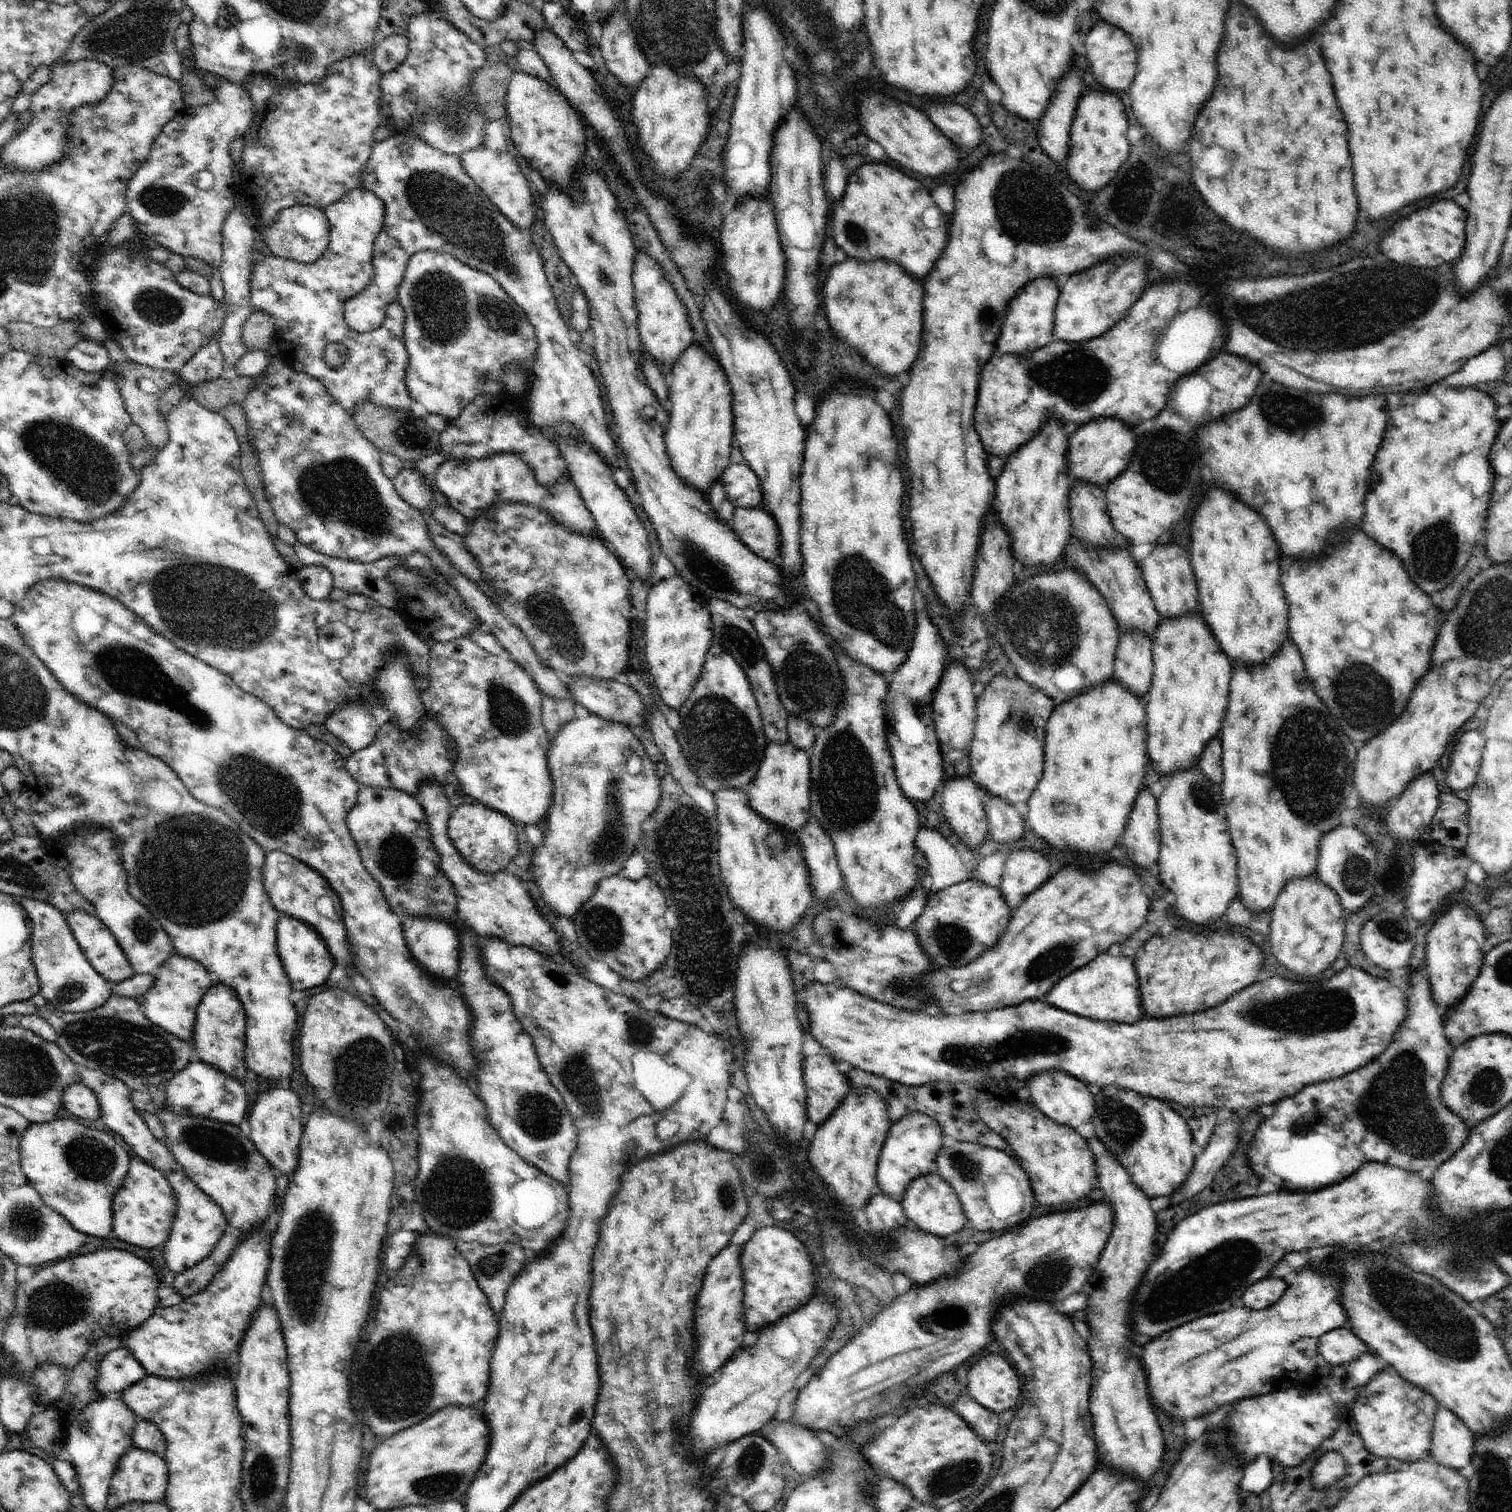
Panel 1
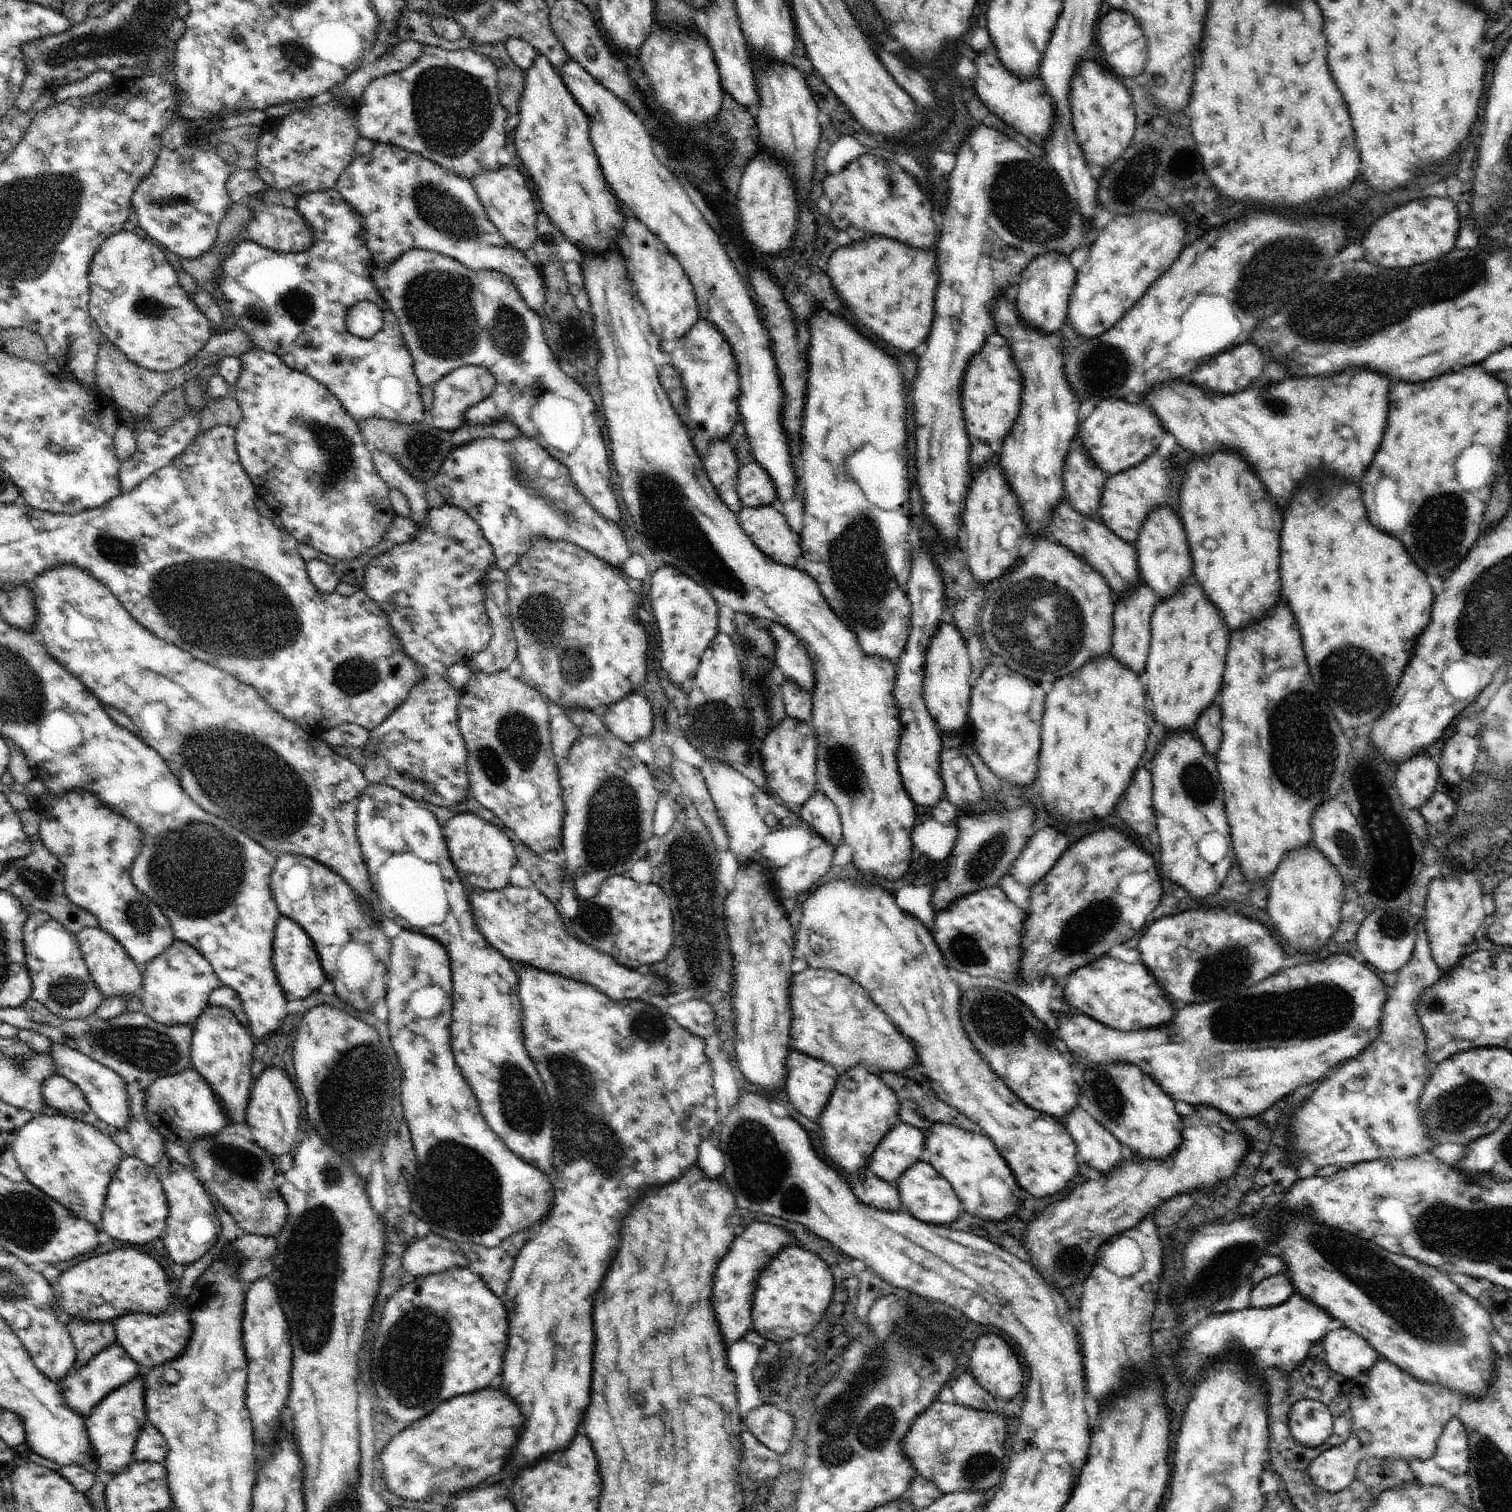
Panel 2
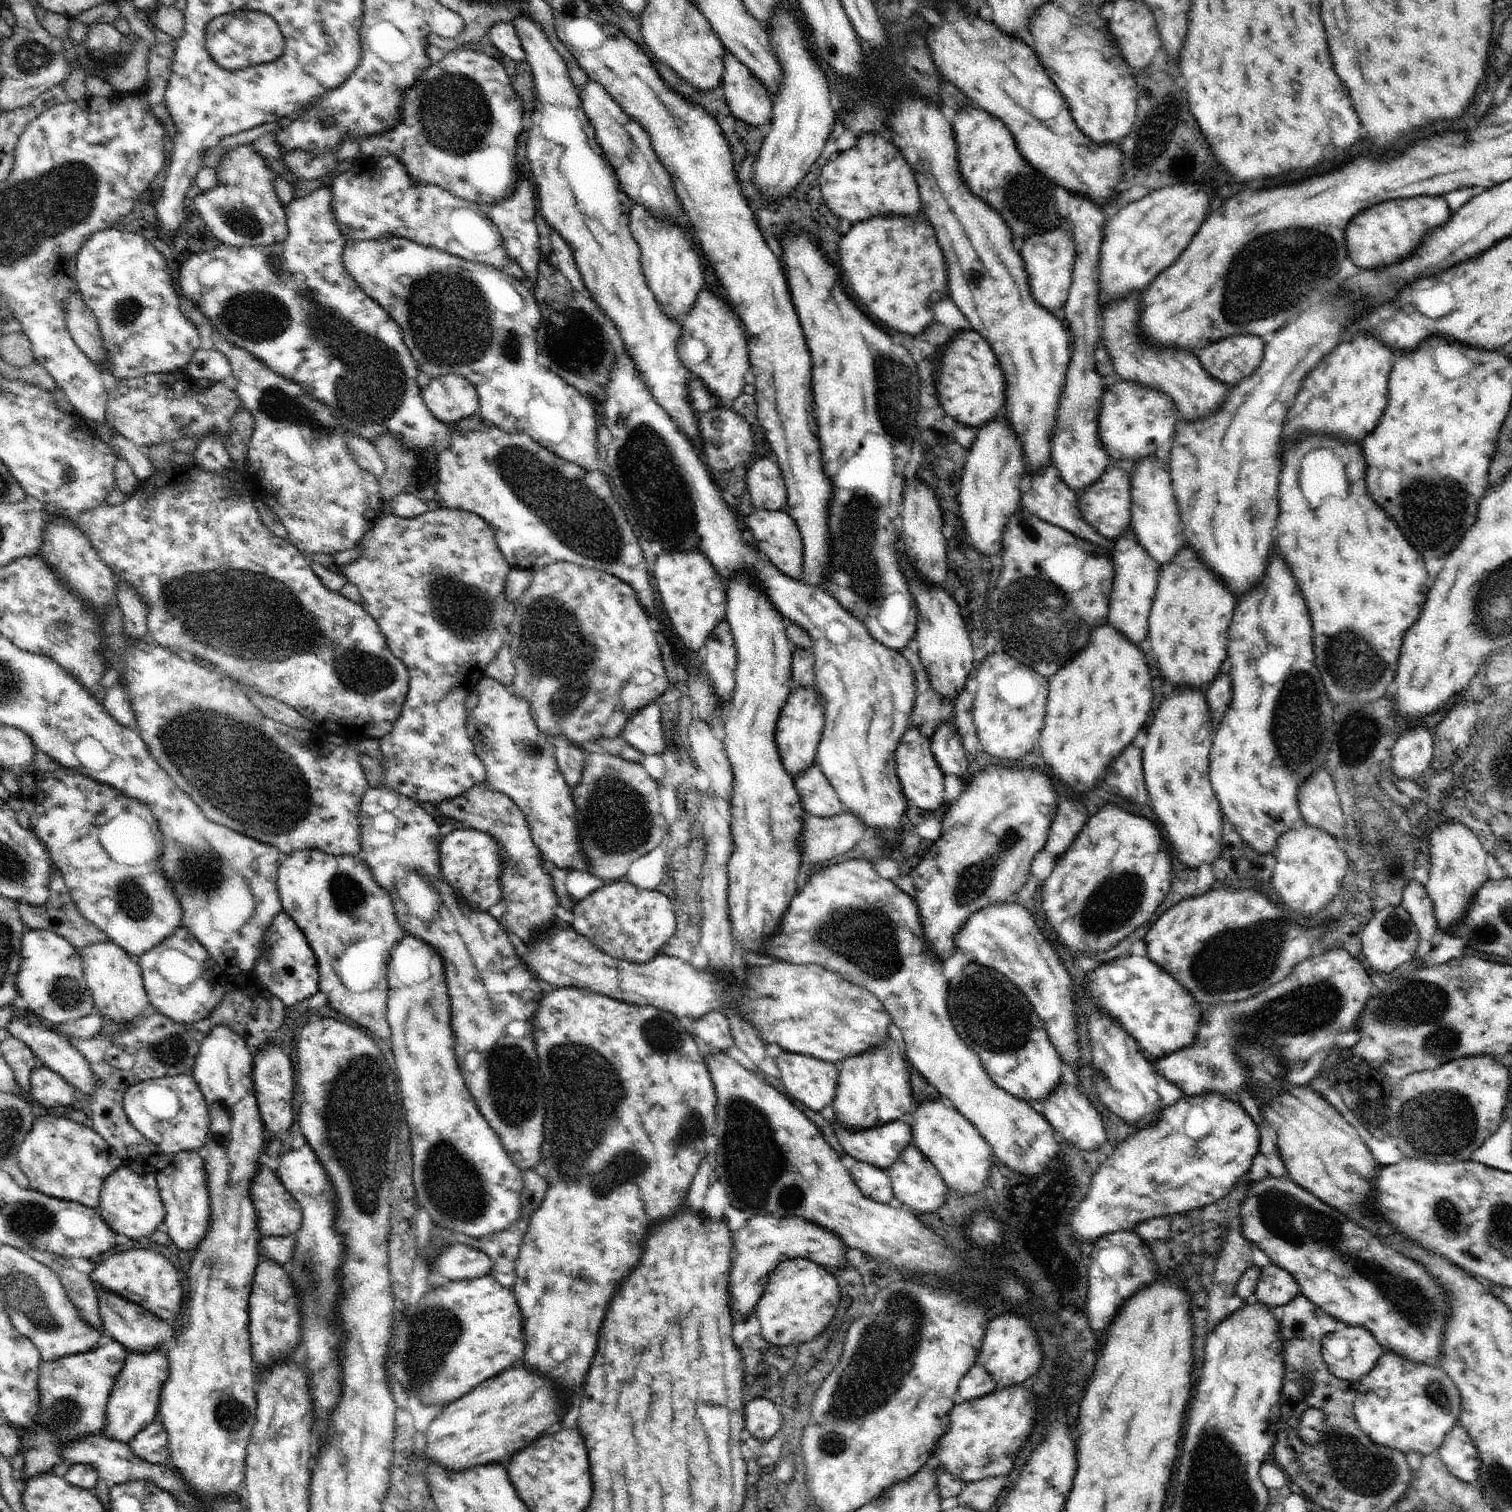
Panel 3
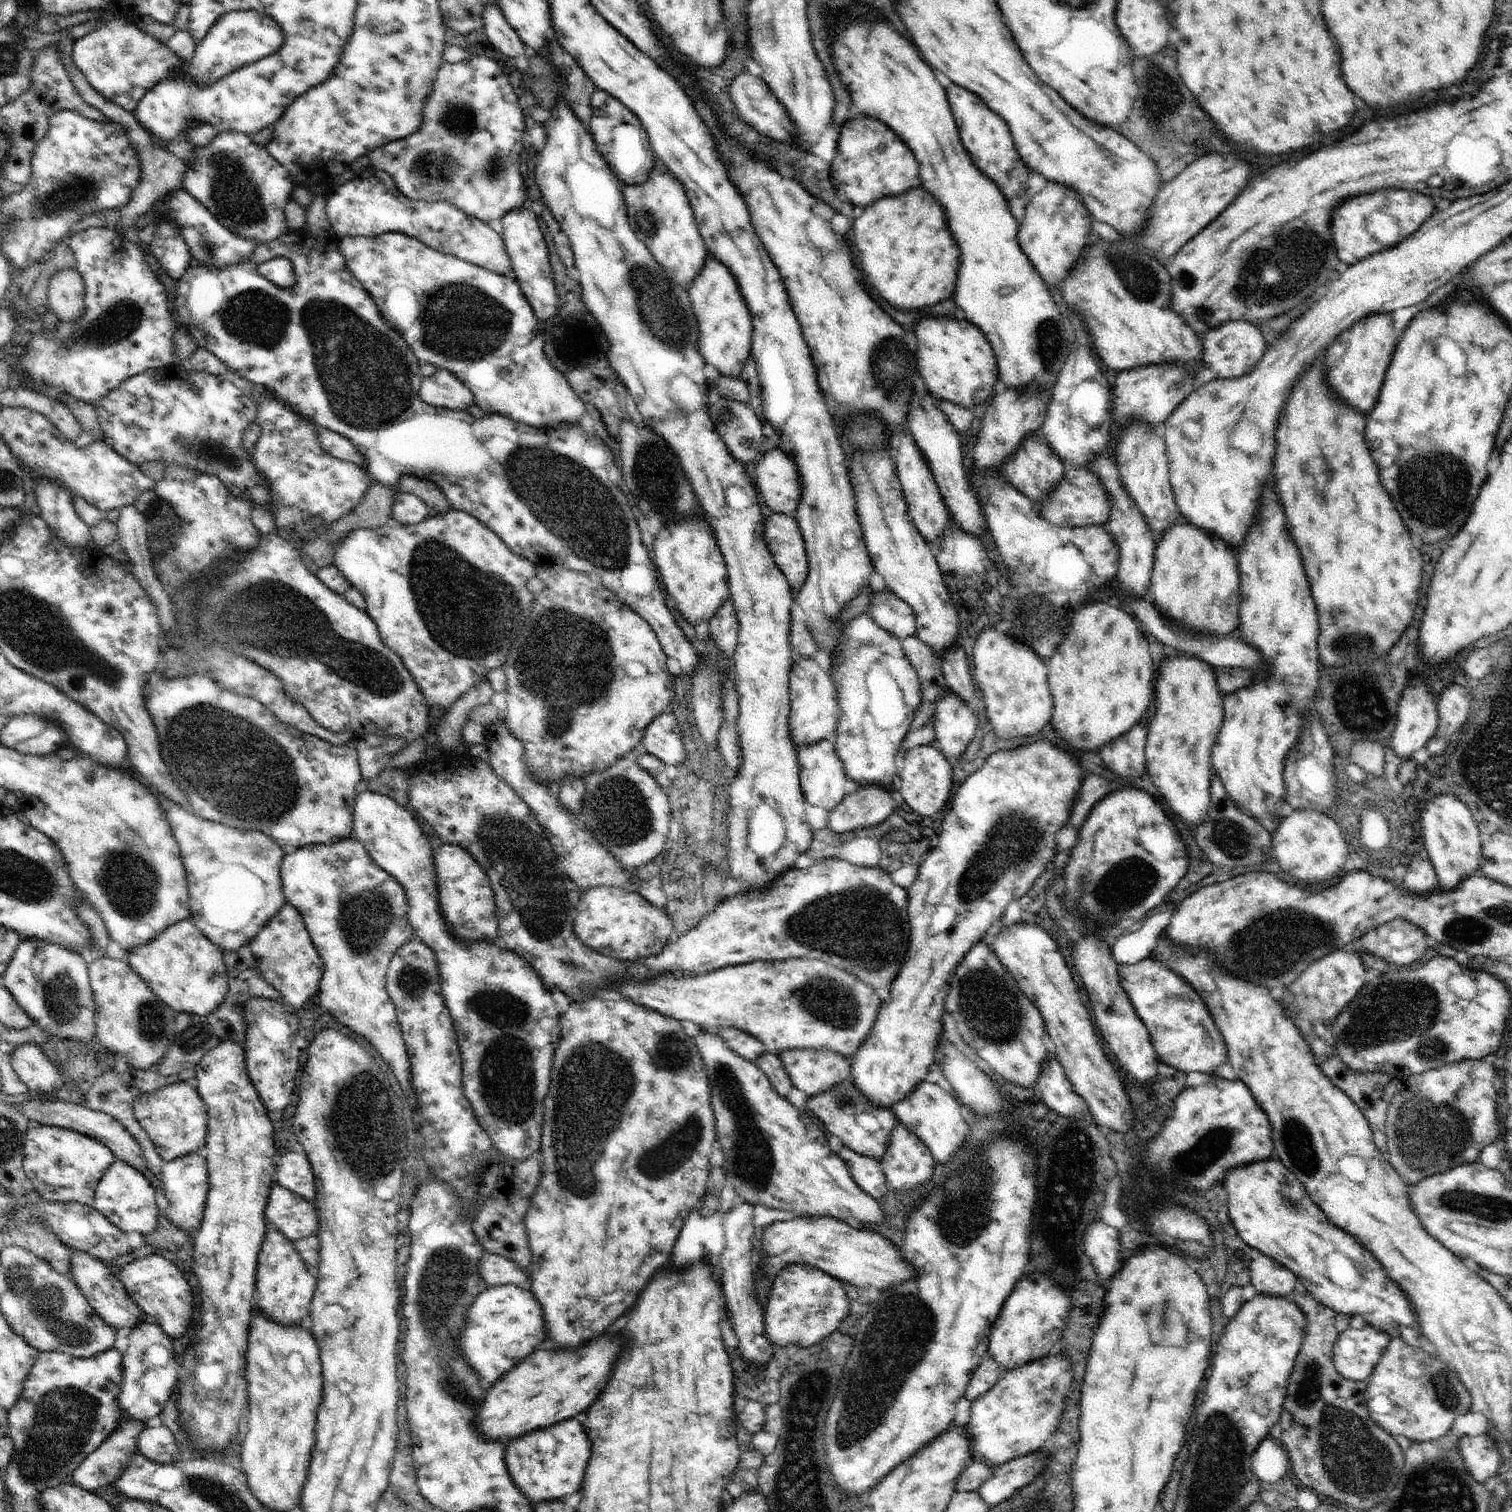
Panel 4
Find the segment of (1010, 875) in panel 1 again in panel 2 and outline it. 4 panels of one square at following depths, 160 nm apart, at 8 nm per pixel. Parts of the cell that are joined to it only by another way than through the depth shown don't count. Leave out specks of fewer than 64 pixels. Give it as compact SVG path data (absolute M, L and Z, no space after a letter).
M1041 826L1016 859L1014 866L1011 866L1009 874L1019 884L1032 888L1054 868L1056 860L1068 850L1068 846L1070 840L1064 832L1052 826Z

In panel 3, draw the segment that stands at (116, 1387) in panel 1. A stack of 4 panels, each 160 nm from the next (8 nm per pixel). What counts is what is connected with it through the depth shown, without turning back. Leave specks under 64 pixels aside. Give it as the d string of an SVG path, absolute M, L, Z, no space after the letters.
M112 1340L83 1353L53 1361L41 1361L37 1380L38 1412L35 1418L40 1434L37 1436L36 1429L31 1433L17 1428L21 1438L20 1451L24 1456L24 1468L19 1481L24 1486L31 1478L52 1473L63 1462L67 1464L63 1457L63 1447L68 1447L77 1439L102 1434L107 1425L106 1407L109 1396L128 1353L123 1344Z

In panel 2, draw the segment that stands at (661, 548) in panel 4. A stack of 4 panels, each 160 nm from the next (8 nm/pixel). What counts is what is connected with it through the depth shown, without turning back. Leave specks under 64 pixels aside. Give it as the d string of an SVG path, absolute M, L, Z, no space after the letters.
M665 564L656 569L651 577L652 607L660 638L662 641L661 665L668 674L668 679L674 684L682 684L686 678L694 677L700 659L704 651L708 648L712 639L718 632L718 610L720 607L714 600L713 594L702 583L696 582L687 574L684 574L678 567Z

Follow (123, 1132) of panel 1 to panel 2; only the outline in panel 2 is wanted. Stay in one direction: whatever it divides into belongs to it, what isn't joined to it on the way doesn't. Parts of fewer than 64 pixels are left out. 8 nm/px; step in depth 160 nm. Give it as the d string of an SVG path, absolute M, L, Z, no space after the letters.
M52 1043L49 1046L49 1055L55 1065L55 1072L71 1080L84 1093L84 1098L89 1104L91 1111L102 1122L110 1124L112 1128L121 1129L127 1127L131 1114L126 1083L119 1074L103 1064L92 1060L82 1052L62 1043Z

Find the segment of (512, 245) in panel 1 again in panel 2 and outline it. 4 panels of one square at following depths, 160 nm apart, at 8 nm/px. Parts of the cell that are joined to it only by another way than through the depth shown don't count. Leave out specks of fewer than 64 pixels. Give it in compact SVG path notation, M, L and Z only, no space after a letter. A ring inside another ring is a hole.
M377 144L365 155L356 156L342 171L335 189L364 220L361 222L363 241L371 252L372 264L386 270L403 252L410 249L428 249L449 256L472 270L497 270L510 279L531 309L534 309L545 323L549 334L553 334L543 311L545 290L543 276L538 267L532 266L523 252L508 244L494 223L487 217L474 187L468 179L435 165L421 154L396 145ZM370 301L357 302L347 314L346 328L361 339L372 338L383 324L382 311Z

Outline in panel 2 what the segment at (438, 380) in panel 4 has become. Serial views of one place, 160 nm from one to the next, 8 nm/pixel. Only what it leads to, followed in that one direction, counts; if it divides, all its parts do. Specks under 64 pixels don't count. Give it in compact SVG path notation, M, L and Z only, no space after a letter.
M466 365L453 370L433 386L429 423L436 428L454 432L464 424L466 411L488 397L494 385L495 378L485 368Z

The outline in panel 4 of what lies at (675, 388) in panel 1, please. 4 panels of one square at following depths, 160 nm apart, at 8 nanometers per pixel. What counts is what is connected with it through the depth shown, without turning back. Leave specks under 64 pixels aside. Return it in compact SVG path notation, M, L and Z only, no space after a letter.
M708 254L702 270L699 270L687 290L699 322L699 349L705 364L712 364L720 375L727 377L738 376L751 356L752 314L738 286L739 282L730 269Z

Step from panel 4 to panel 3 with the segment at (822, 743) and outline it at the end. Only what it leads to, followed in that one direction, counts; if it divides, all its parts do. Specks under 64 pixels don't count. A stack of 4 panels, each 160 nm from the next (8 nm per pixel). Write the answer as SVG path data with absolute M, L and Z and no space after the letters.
M816 762L795 774L795 787L808 815L831 817L844 810L838 793Z

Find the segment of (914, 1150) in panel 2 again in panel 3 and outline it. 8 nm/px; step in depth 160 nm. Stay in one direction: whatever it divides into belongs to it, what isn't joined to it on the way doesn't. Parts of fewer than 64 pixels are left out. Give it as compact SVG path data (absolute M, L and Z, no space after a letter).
M827 1111L826 1115L830 1118L832 1129L834 1129L836 1138L838 1138L837 1146L839 1150L844 1150L856 1160L871 1164L884 1171L888 1170L889 1166L898 1160L898 1157L901 1157L902 1151L912 1140L911 1126L900 1119L885 1125L856 1130L848 1129L844 1125L837 1123L834 1114Z

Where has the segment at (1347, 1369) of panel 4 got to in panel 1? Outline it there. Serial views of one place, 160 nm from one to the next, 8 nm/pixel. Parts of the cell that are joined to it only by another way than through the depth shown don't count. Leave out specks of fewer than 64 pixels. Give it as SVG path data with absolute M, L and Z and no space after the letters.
M1338 1327L1320 1337L1317 1349L1326 1364L1342 1367L1359 1359L1369 1347L1350 1329Z

